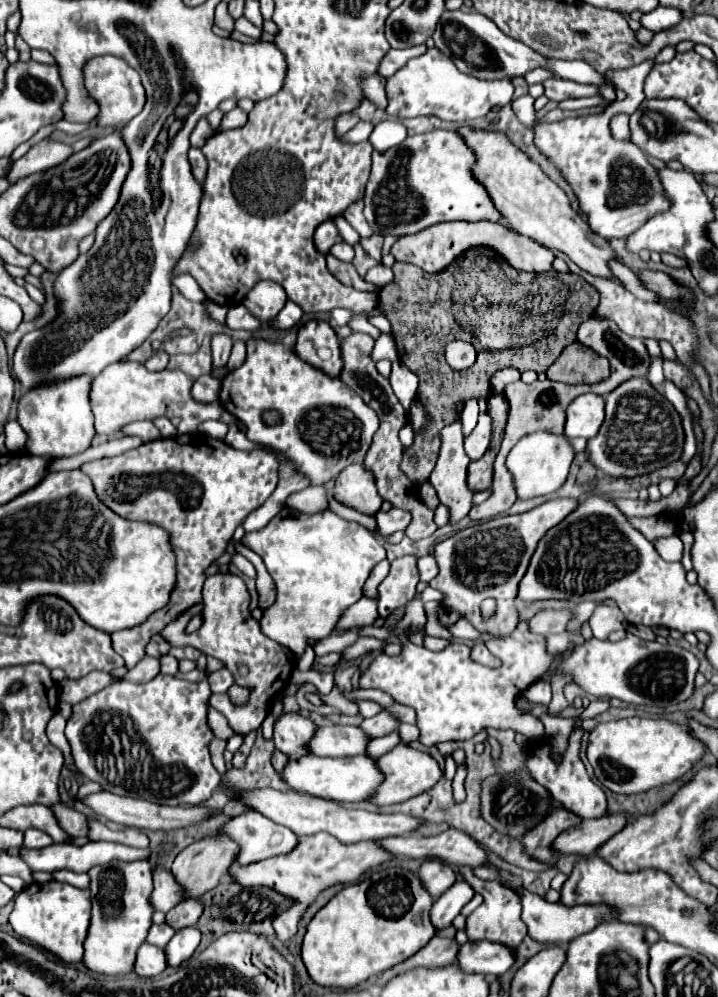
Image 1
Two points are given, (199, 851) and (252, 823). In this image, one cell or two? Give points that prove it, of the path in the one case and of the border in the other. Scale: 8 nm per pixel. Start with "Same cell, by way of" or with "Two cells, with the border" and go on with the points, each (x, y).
Two cells, with the border (215, 833), (217, 835), (227, 836), (228, 838), (230, 838), (230, 840), (236, 842), (239, 848), (239, 857)

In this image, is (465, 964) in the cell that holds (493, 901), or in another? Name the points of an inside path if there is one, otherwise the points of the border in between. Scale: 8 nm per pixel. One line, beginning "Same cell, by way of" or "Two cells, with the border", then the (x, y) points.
Two cells, with the border (469, 941), (475, 942), (489, 940), (490, 942), (497, 942), (498, 944), (502, 944), (502, 946), (507, 946), (508, 948), (514, 950)

